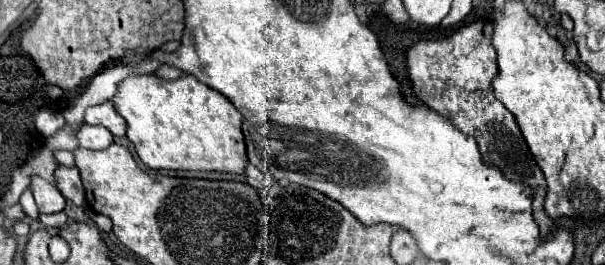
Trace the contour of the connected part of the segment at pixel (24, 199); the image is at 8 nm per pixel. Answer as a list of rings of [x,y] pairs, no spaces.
[[[29,189],[21,195],[21,201],[19,201],[21,205],[23,205],[23,209],[25,209],[25,213],[29,215],[29,219],[33,219],[33,221],[39,221],[39,209],[37,209],[37,205],[35,205],[35,201],[33,201],[33,195],[29,193]]]

